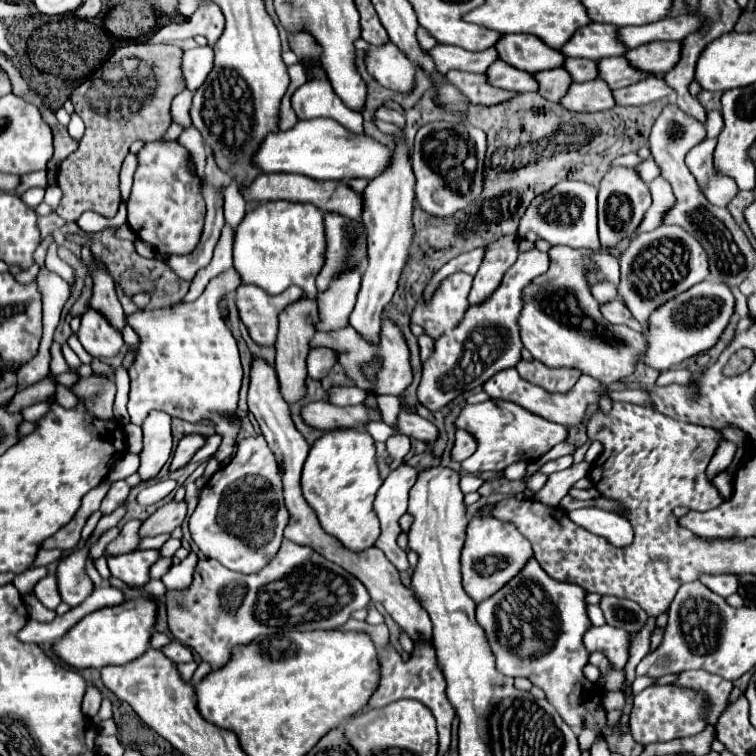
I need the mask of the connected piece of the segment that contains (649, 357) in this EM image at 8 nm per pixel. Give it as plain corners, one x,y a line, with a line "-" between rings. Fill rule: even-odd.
708,279
684,291
684,295
678,295
676,299
672,299
672,303
664,303
664,307
660,307
656,315
652,315
652,331
646,333
648,351
642,355
642,363
664,371
676,367
688,357
706,353
718,343
734,313
734,305
736,301
730,287

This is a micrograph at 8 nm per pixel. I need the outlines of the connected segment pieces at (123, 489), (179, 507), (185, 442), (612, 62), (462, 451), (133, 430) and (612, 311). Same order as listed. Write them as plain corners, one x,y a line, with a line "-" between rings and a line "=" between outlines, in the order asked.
125,480
115,481
105,498
101,502
100,511
103,515
111,513
127,499
131,488
127,485
=
170,501
160,507
154,515
144,521
144,537
154,537
160,533
172,533
186,519
186,501
=
196,433
186,435
186,437
178,443
176,455
172,457
172,463
170,463
170,469
168,469
168,471
176,471
176,469
184,467
204,443
206,443
206,439
204,439
202,435
196,435
=
626,57
600,59
598,67
600,67
600,79
604,79
612,89
622,89
622,87
628,87
636,81
648,79
648,77
658,77
658,79
664,77
664,75
652,75
652,73
632,67
=
456,431
454,447
450,449
450,459
460,463
460,461
468,459
468,455
472,455
474,451
476,451
476,443
474,443
472,435
468,435
466,431
=
128,423
128,425
124,426
124,435
127,444
127,452
139,454
143,447
143,432
141,427
=
614,299
612,303
606,303
600,307
602,315
616,325
628,325
630,329
640,329
640,323
636,323
636,319
632,317
632,313
624,307
624,303
620,303
618,299

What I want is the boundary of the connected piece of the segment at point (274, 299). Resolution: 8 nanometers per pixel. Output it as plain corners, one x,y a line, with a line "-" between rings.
241,285
236,291
238,317
246,325
248,335
260,347
270,347
276,343
278,315
292,303
304,297
300,287
292,285
280,295
268,295
254,285

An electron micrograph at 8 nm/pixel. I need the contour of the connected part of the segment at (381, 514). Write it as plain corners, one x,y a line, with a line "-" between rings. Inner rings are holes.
400,465
396,471
388,475
388,479
382,483
378,497
376,497
376,513
382,523
382,535
376,541
376,547
380,547
388,559
394,563
398,571
408,569
408,555
404,549
398,547
396,539
402,533
398,519
406,513
408,507
408,491
416,481
416,471
408,465

